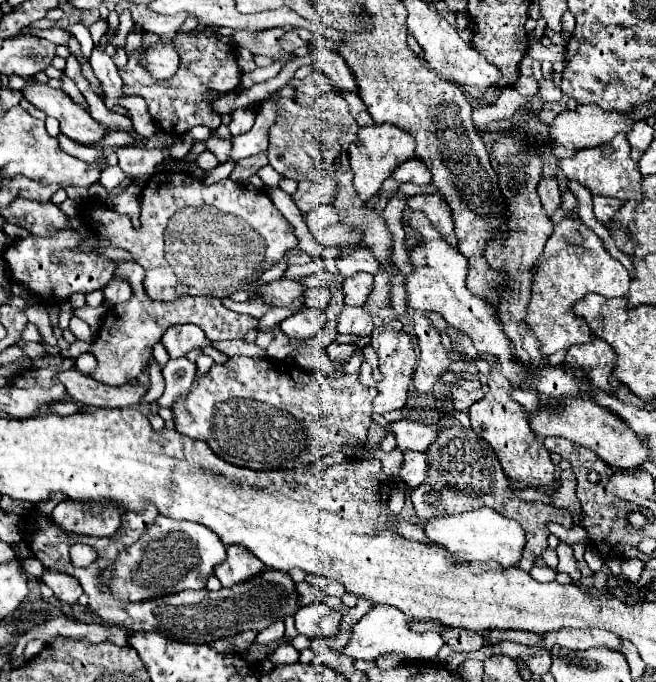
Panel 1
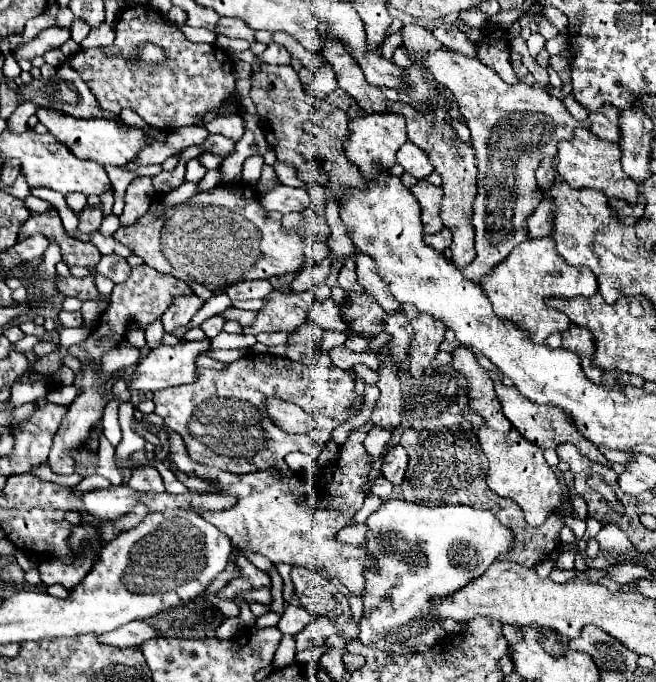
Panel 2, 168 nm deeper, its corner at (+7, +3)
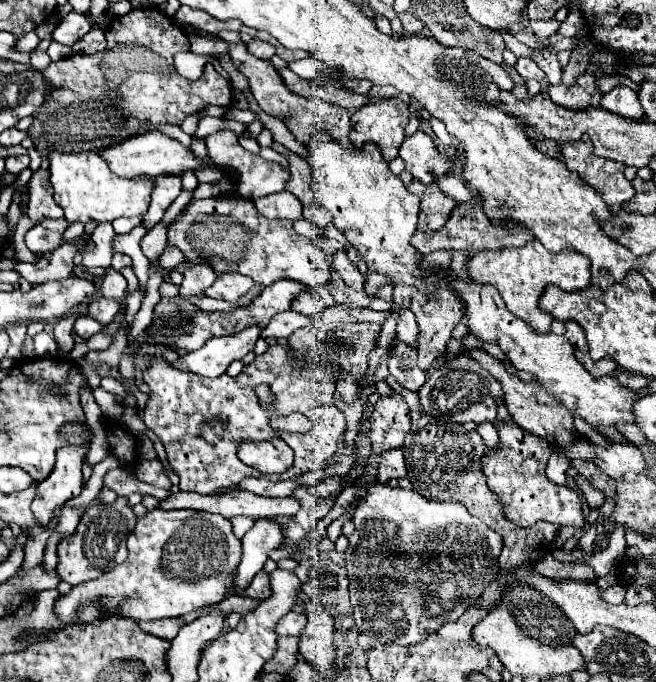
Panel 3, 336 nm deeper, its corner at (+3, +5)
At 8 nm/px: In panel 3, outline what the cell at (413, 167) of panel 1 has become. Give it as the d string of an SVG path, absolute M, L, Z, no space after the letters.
M417 130L413 136L405 138L405 142L399 148L399 156L405 162L405 170L411 172L413 178L423 184L431 184L431 182L435 182L435 178L441 178L443 174L447 174L451 170L451 166L461 158L459 155L462 155L463 152L463 145L460 145L455 156L441 154L435 148L433 140L421 130Z

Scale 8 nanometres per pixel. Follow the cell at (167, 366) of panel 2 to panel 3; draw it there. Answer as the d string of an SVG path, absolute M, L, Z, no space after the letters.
M255 324L255 326L249 326L249 328L245 328L233 336L209 338L203 348L187 354L185 358L179 358L171 366L175 366L177 370L207 376L207 378L221 376L231 362L241 360L247 352L253 350L255 342L261 336L261 330L263 328Z

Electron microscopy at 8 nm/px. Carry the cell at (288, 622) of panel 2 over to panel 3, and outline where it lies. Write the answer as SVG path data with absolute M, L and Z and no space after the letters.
M289 612L287 616L283 616L277 626L275 632L279 636L299 636L305 628L305 614L297 614L297 612Z

